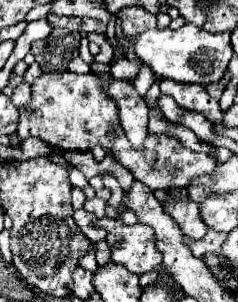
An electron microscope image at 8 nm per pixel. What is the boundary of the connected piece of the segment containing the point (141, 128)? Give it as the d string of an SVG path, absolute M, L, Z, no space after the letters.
M115 80L111 86L103 86L103 90L117 102L121 128L125 130L127 140L137 150L143 148L147 140L147 104L135 92L135 88L123 80Z

